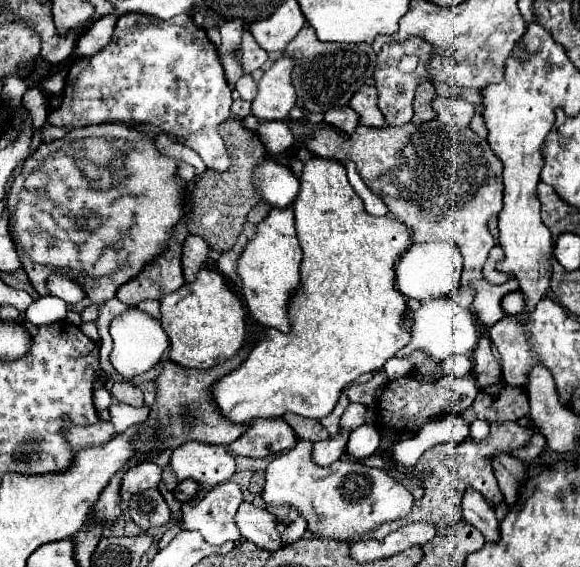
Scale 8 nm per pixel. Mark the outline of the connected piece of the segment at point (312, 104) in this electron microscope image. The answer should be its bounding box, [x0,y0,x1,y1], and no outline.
[284,26,376,114]

